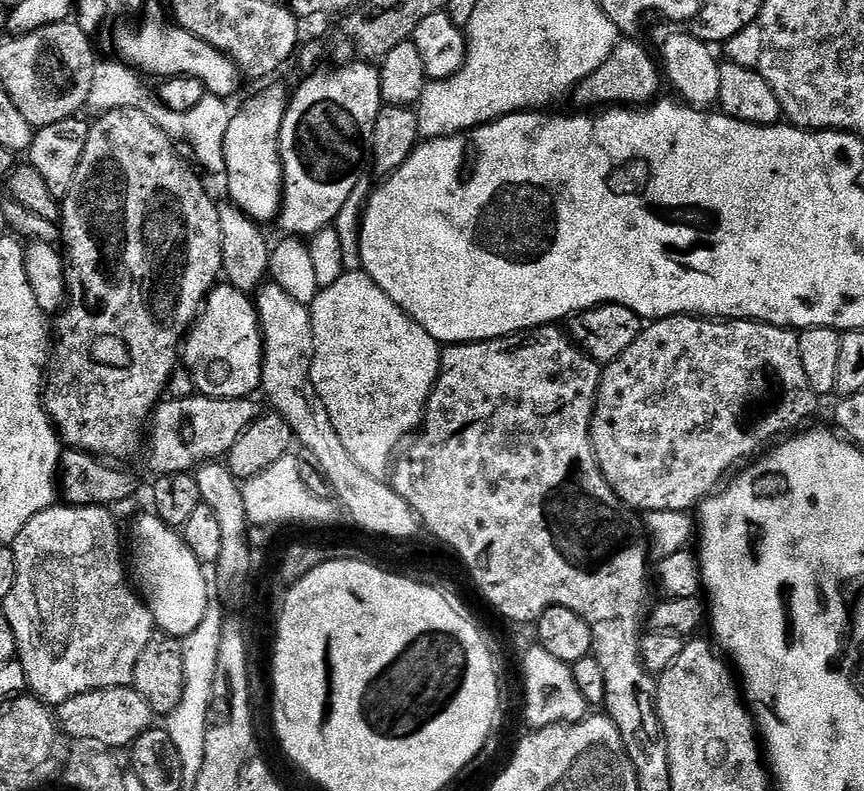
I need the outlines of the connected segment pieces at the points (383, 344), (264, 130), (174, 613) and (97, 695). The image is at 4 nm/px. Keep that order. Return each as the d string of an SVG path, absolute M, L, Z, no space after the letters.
M346 270L338 282L321 288L310 311L314 330L314 390L322 398L322 406L326 406L326 414L330 414L330 422L334 422L334 430L338 430L338 438L342 438L350 458L370 474L387 473L398 449L423 421L424 407L440 376L442 345L420 323L409 318L363 270Z
M272 84L261 90L257 96L252 96L240 109L231 113L232 121L225 136L225 166L228 176L227 199L241 209L250 219L261 226L275 221L280 215L280 206L284 203L284 171L280 161L280 131L282 118L288 109L290 99L289 89L280 84Z
M155 514L140 516L132 524L132 564L130 560L130 576L138 589L140 599L144 601L150 614L155 620L155 627L161 633L185 638L194 633L201 626L210 603L208 603L208 580L204 577L205 565L190 550L190 546L184 544L183 535L177 529L172 528Z
M133 687L90 690L62 702L54 712L58 727L72 740L90 738L113 750L127 749L146 729L153 727L154 713L146 698Z

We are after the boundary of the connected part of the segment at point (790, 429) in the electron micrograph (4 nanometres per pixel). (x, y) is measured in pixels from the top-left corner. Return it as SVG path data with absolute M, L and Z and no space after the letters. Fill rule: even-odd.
M683 315L651 321L640 333L634 346L626 349L617 360L611 360L601 371L596 405L592 411L592 425L588 437L592 439L592 449L598 466L617 498L636 514L658 510L691 513L699 509L700 505L741 465L757 459L761 453L771 449L781 438L787 438L797 430L803 429L808 422L804 420L810 419L816 412L818 397L810 386L810 381L806 379L806 369L802 367L802 354L798 354L799 341L800 337L793 329L764 324L761 320L717 320Z

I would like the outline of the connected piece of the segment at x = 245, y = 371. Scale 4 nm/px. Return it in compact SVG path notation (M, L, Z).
M217 283L208 294L195 324L188 329L182 344L182 364L192 374L195 391L215 400L241 400L259 391L262 362L264 361L264 340L261 338L255 301L236 287L227 283Z

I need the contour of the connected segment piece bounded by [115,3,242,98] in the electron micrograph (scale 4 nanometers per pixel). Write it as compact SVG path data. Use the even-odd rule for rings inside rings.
M149 3L143 13L144 21L137 28L120 28L116 32L116 52L127 65L141 73L153 72L160 78L189 76L204 84L205 93L231 98L240 88L242 77L236 64L214 46L202 42L194 34L173 22L158 5ZM148 12L148 13L147 13ZM168 20L169 21L168 21Z

